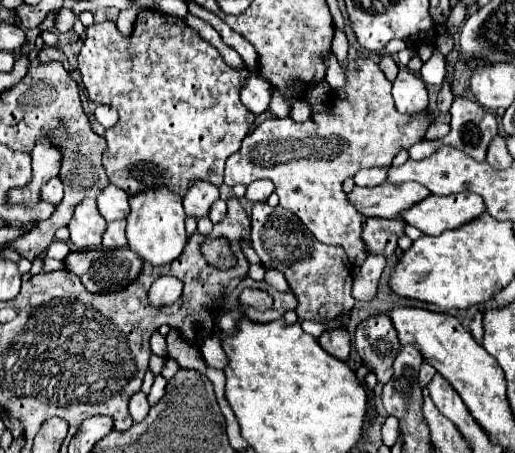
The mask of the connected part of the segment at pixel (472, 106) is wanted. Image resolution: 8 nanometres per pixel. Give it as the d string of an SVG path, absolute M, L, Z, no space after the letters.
M460 95L454 97L452 103L452 121L450 121L450 133L442 139L436 141L420 141L416 145L410 147L410 159L426 159L430 157L438 147L458 147L460 151L468 153L470 157L478 159L478 161L486 161L486 151L490 145L490 139L494 139L494 135L498 135L498 119L494 113L488 113L484 107L480 107L480 103L474 103L474 99Z

